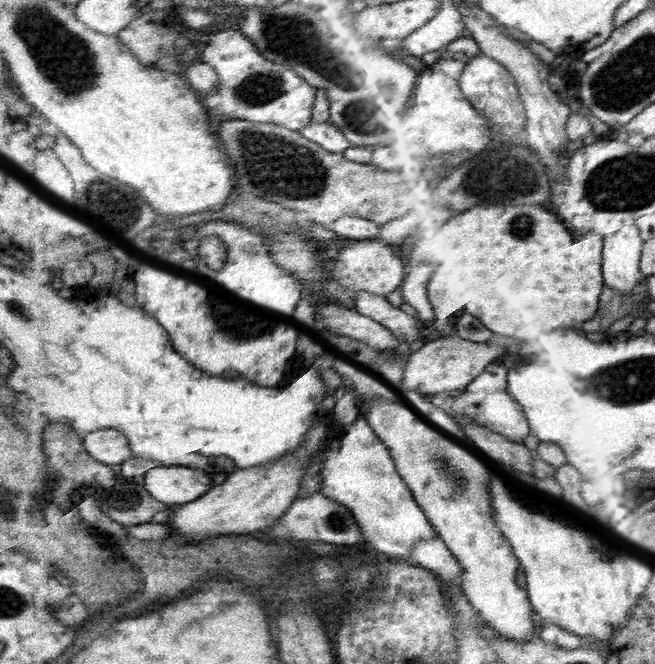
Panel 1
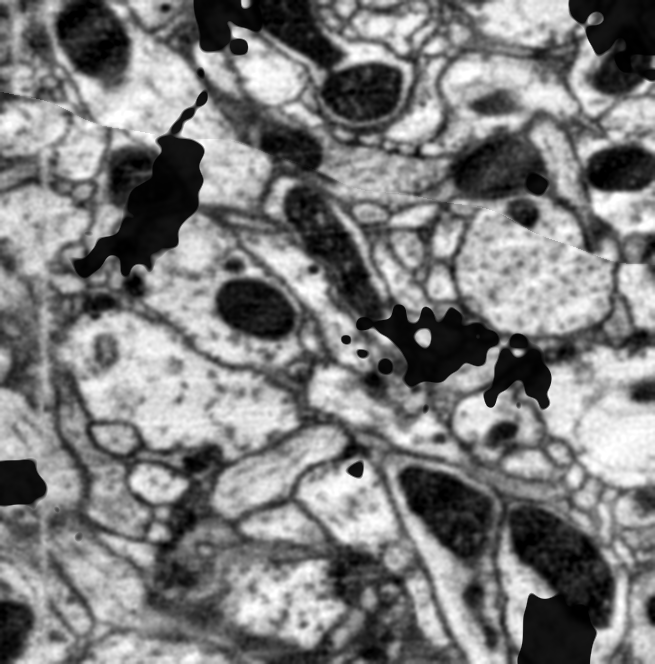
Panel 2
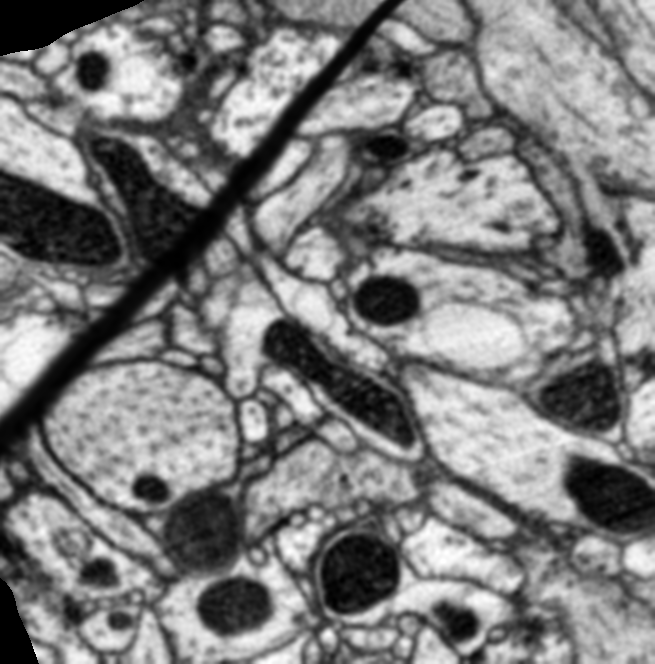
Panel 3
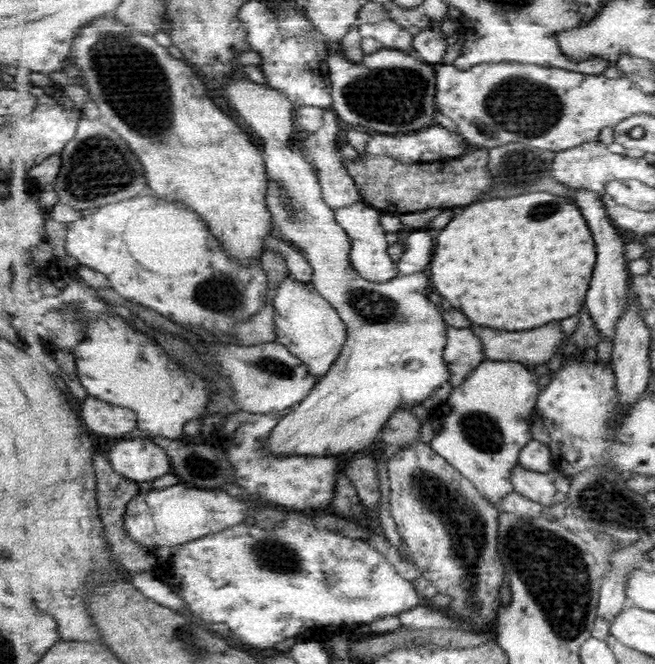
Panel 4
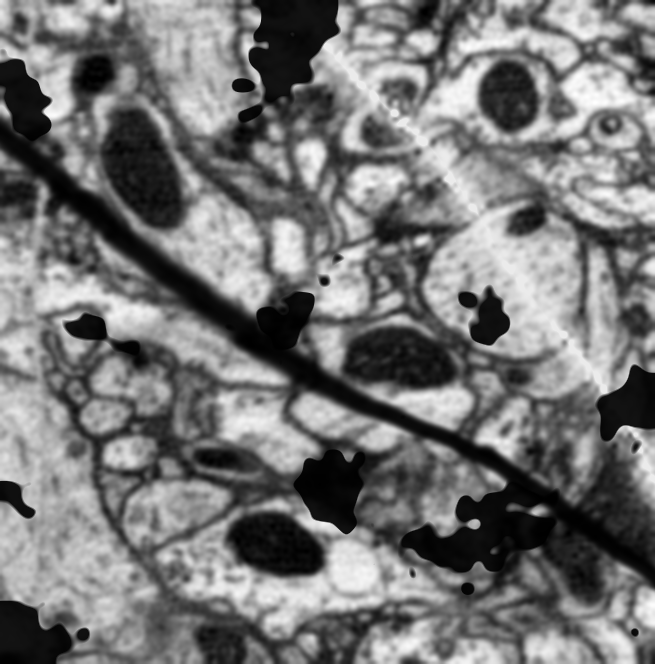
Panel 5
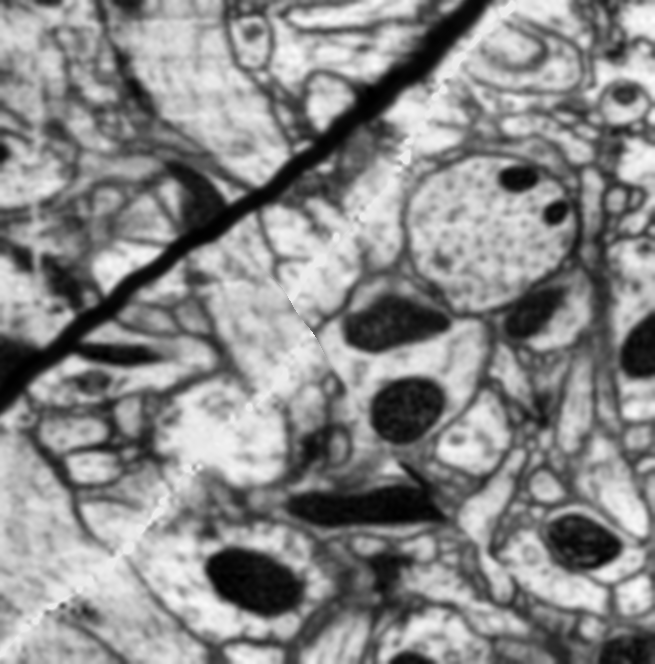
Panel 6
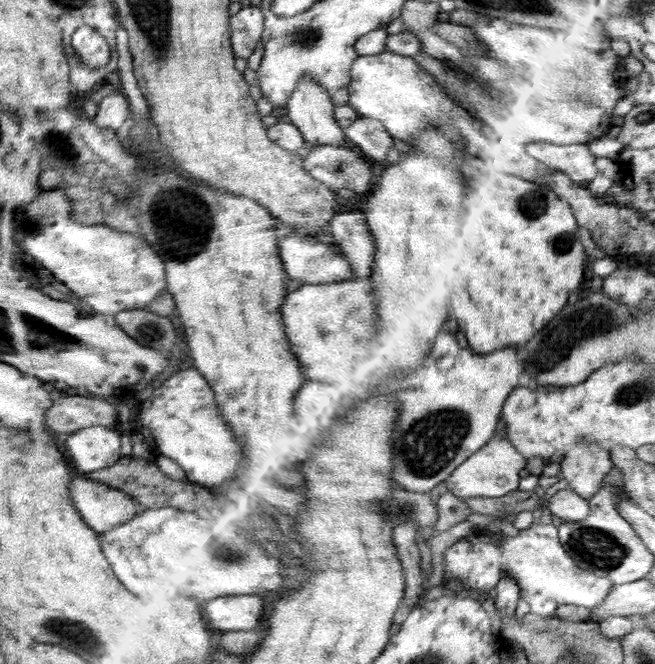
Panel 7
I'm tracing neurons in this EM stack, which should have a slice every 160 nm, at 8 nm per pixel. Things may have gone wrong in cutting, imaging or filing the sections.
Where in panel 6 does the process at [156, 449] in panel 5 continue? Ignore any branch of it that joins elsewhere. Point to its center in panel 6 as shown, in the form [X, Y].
[91, 467]

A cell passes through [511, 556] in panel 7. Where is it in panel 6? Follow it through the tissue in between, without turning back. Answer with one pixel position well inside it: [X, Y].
[529, 566]

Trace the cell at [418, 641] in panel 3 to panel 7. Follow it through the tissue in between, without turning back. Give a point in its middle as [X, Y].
[311, 108]

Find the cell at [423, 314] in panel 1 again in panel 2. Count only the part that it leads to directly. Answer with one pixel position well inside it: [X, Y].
[441, 286]

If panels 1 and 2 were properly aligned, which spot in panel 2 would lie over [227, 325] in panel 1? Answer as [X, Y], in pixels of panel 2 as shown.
[245, 330]

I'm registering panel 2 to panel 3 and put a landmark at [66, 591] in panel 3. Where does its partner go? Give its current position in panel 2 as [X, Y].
[653, 164]

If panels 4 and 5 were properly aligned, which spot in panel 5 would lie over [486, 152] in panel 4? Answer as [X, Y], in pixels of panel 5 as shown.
[472, 154]

